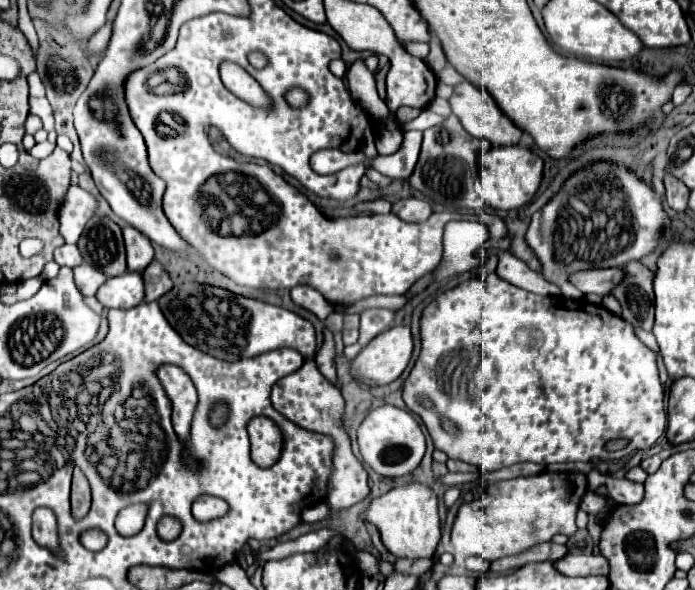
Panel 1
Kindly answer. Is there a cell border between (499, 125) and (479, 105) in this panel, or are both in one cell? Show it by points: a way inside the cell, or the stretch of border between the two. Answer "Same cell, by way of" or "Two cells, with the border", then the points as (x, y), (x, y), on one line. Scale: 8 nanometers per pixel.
Same cell, by way of (487, 117)

